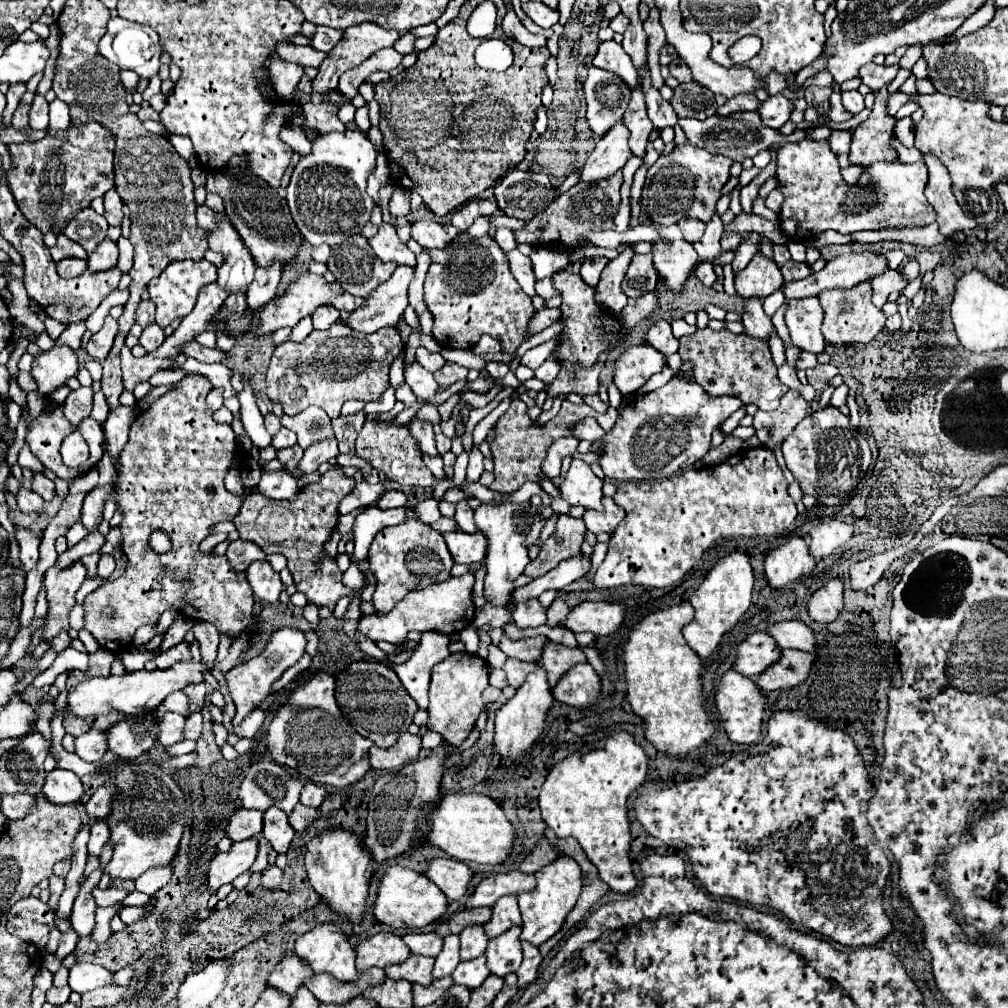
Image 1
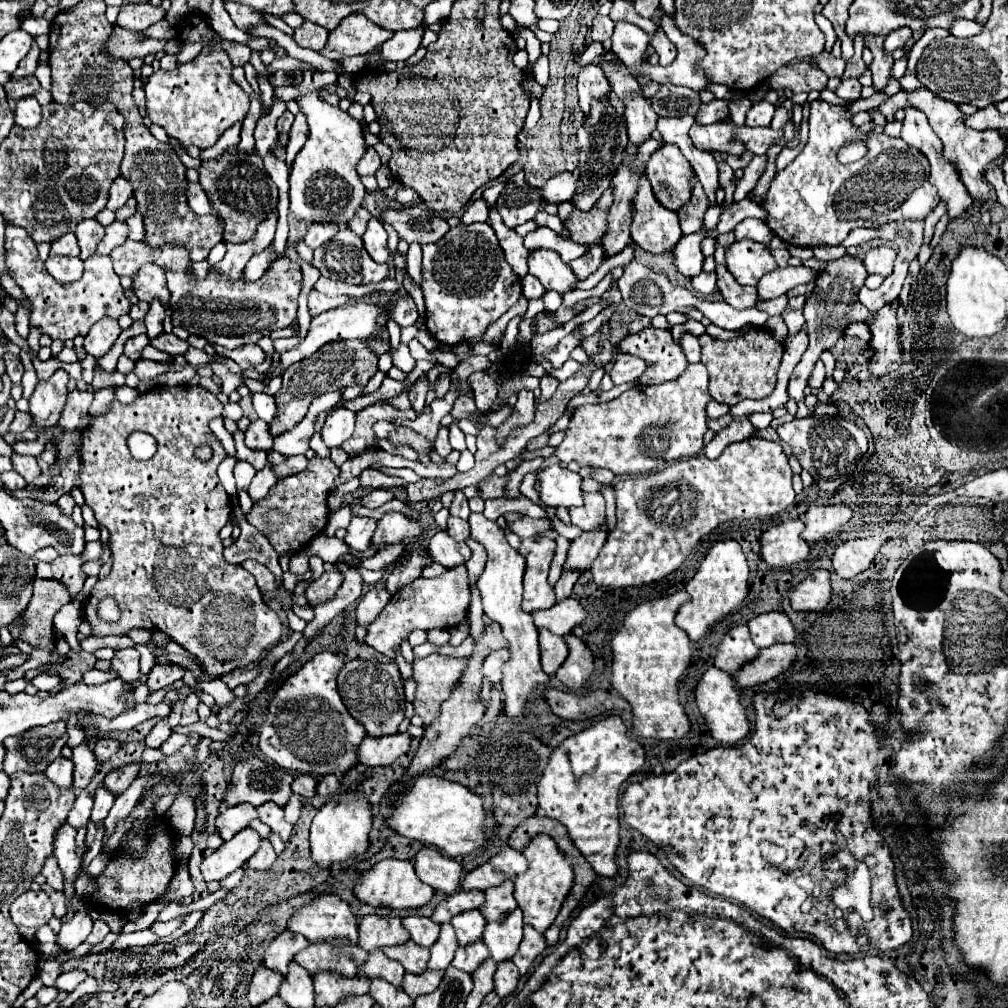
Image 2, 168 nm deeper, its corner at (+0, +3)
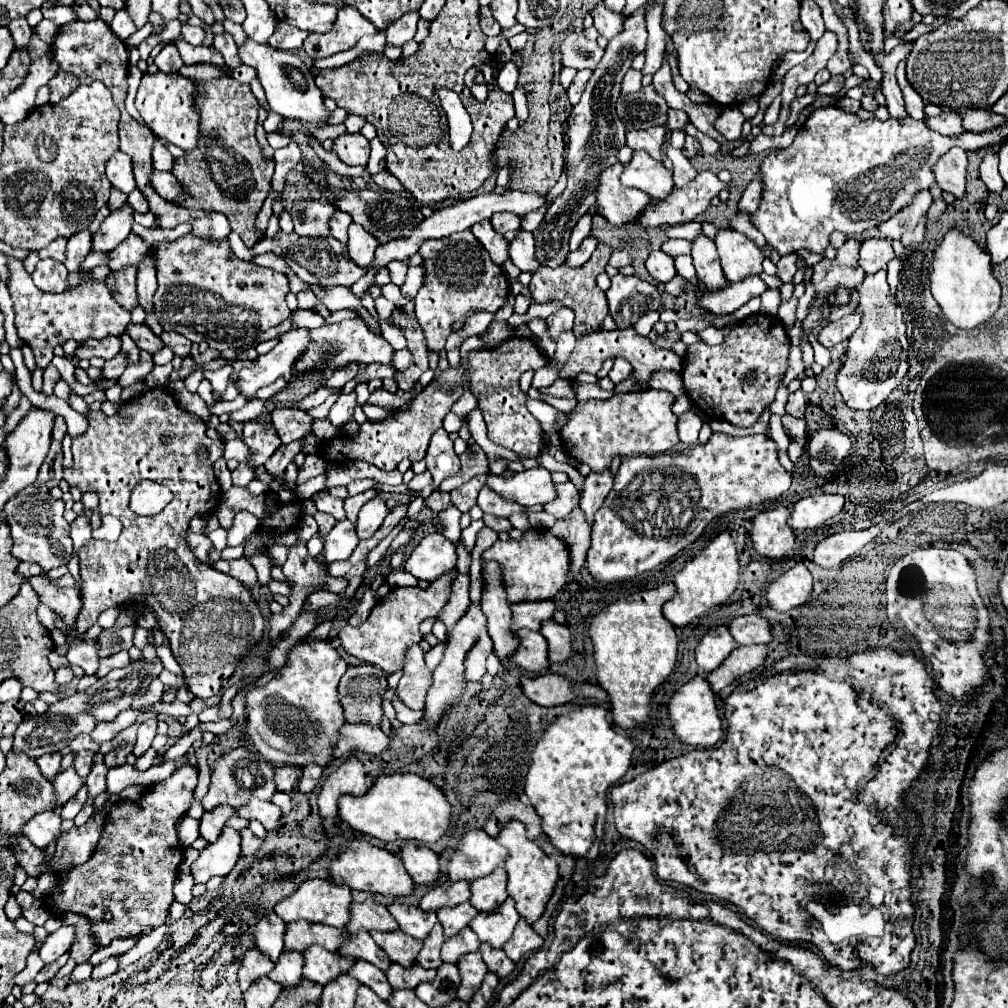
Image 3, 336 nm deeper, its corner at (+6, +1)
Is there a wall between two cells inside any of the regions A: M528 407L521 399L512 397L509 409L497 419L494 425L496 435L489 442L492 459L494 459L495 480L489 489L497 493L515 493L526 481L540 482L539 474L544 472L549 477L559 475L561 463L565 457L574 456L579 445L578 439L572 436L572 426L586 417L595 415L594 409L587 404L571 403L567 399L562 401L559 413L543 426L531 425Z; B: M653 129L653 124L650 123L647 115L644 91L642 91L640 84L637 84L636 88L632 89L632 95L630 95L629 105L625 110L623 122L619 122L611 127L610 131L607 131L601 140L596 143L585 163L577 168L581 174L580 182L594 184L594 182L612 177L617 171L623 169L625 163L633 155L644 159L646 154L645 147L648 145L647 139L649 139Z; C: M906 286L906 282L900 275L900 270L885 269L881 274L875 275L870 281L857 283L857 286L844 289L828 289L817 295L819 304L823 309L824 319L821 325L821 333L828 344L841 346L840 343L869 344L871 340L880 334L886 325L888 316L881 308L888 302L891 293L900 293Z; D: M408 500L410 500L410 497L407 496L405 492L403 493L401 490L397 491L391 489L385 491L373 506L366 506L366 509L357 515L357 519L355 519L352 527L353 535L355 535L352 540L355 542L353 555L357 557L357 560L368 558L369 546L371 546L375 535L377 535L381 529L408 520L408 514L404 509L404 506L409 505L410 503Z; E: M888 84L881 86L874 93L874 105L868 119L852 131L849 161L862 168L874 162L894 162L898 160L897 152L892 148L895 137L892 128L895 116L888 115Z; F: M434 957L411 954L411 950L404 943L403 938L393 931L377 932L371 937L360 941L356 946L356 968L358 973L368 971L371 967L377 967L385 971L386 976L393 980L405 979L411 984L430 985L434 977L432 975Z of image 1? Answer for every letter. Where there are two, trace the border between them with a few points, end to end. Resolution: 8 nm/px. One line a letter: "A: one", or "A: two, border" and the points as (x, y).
A: two, border (571, 436), (557, 438), (546, 449), (543, 463), (540, 467), (542, 471)
B: two, border (623, 122), (629, 134), (627, 144), (631, 156)
C: two, border (870, 282), (871, 300), (880, 308)
D: two, border (373, 505), (381, 509), (403, 507)
E: one
F: two, border (410, 953), (404, 961), (389, 964), (384, 970)

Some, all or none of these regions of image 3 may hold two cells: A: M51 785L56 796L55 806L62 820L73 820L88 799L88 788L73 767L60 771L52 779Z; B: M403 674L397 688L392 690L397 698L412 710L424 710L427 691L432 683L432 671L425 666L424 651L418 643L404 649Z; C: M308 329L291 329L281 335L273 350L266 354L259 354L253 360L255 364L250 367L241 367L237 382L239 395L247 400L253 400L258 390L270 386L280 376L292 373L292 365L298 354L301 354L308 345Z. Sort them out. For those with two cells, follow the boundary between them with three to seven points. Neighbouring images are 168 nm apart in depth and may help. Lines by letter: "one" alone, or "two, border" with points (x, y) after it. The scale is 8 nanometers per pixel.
A: two, border (83, 785), (71, 797), (58, 809)
B: one
C: one

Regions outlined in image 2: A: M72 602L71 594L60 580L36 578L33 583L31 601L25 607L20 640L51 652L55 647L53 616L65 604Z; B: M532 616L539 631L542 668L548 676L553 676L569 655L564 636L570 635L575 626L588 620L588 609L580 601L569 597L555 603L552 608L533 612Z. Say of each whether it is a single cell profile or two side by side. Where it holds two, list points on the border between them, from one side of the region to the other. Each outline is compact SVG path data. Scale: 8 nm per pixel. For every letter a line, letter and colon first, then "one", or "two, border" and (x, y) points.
A: one
B: two, border (538, 629), (545, 627), (555, 635), (563, 637)

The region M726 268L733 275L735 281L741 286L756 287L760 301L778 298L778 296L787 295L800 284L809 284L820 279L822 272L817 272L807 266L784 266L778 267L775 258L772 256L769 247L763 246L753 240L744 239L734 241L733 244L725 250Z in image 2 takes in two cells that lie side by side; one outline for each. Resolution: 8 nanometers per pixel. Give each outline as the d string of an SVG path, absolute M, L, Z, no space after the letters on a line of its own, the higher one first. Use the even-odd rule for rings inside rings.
M753 240L734 241L725 250L726 268L741 286L757 287L763 276L778 267L769 247Z
M804 265L777 267L776 271L763 276L763 279L757 284L758 296L760 301L764 301L787 295L787 292L791 292L800 284L816 282L820 279L821 274L822 272L817 272Z

